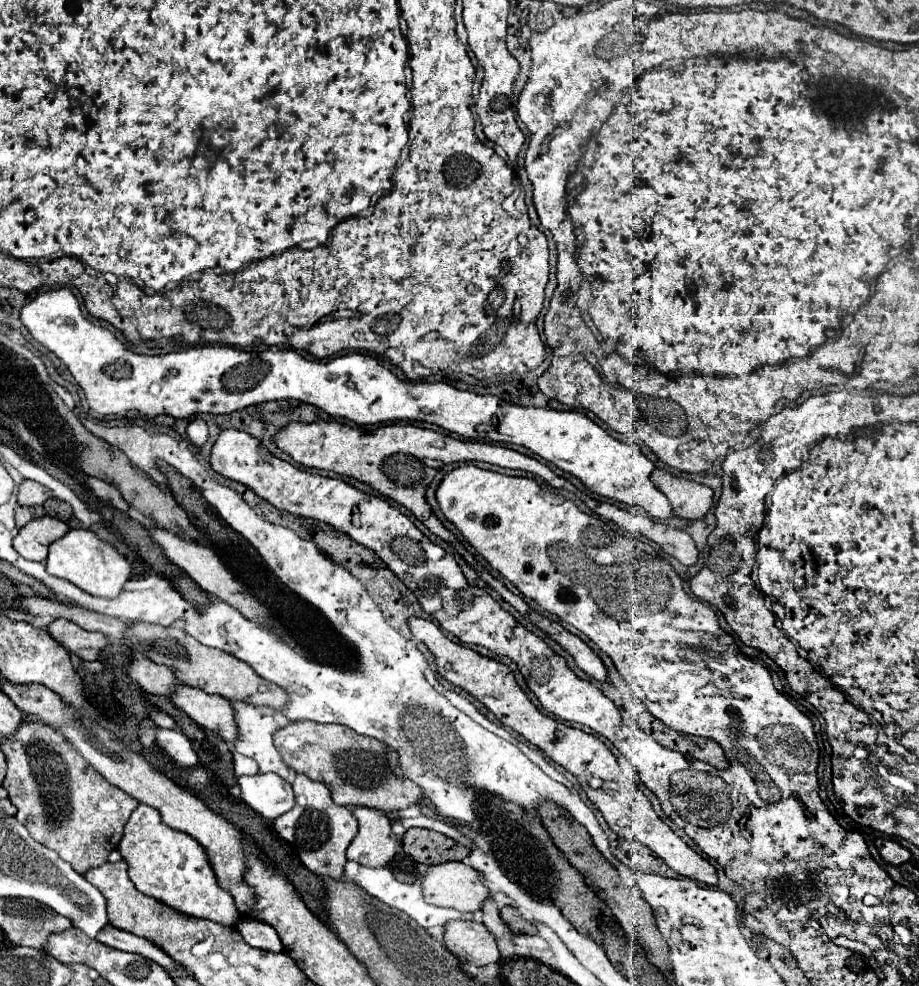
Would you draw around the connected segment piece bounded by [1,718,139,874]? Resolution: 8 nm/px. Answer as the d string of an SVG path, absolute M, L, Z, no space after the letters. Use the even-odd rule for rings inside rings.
M25 720L17 726L17 730L9 738L1 738L1 750L7 758L7 776L3 780L3 788L9 792L9 800L17 806L17 820L23 822L29 834L43 846L55 850L63 860L67 860L79 874L107 862L107 854L117 848L123 828L131 816L131 812L139 806L127 792L109 784L79 752L63 740L51 726L39 720Z

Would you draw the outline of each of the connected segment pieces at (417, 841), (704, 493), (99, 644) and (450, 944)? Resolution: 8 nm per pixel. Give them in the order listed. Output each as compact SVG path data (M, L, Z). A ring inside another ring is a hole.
M411 828L403 836L403 850L413 856L415 862L423 864L443 864L449 860L463 860L469 856L465 846L459 846L455 840L423 828Z
M661 468L651 474L651 480L671 500L673 512L679 518L699 520L709 512L713 504L713 490L695 480L673 476Z
M59 618L59 620L51 622L47 630L71 654L75 654L77 658L81 658L85 662L97 660L101 650L109 644L105 634L101 634L101 632L87 632L81 626L73 624L73 622L65 620L65 618Z
M449 922L445 926L445 946L463 962L475 966L487 966L501 960L493 934L479 922Z

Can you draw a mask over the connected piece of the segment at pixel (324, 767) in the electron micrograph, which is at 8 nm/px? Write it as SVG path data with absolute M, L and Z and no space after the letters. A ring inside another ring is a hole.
M291 722L275 732L275 746L279 748L287 766L297 768L311 780L331 784L337 804L343 806L371 806L383 812L395 812L415 806L423 798L421 786L407 780L399 766L399 756L387 744L361 736L341 724Z

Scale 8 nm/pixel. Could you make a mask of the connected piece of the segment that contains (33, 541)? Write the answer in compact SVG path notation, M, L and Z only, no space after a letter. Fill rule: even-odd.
M43 516L31 520L27 526L19 530L19 534L13 538L13 548L27 560L45 560L49 546L65 536L69 532L69 526L53 516Z

